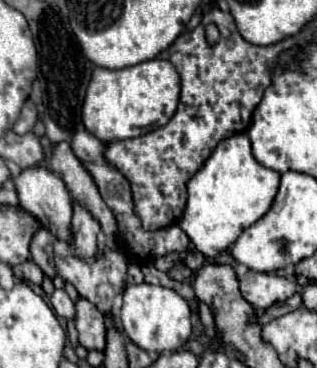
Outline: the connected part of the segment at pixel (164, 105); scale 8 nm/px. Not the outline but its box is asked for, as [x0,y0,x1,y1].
[83,59,179,143]

